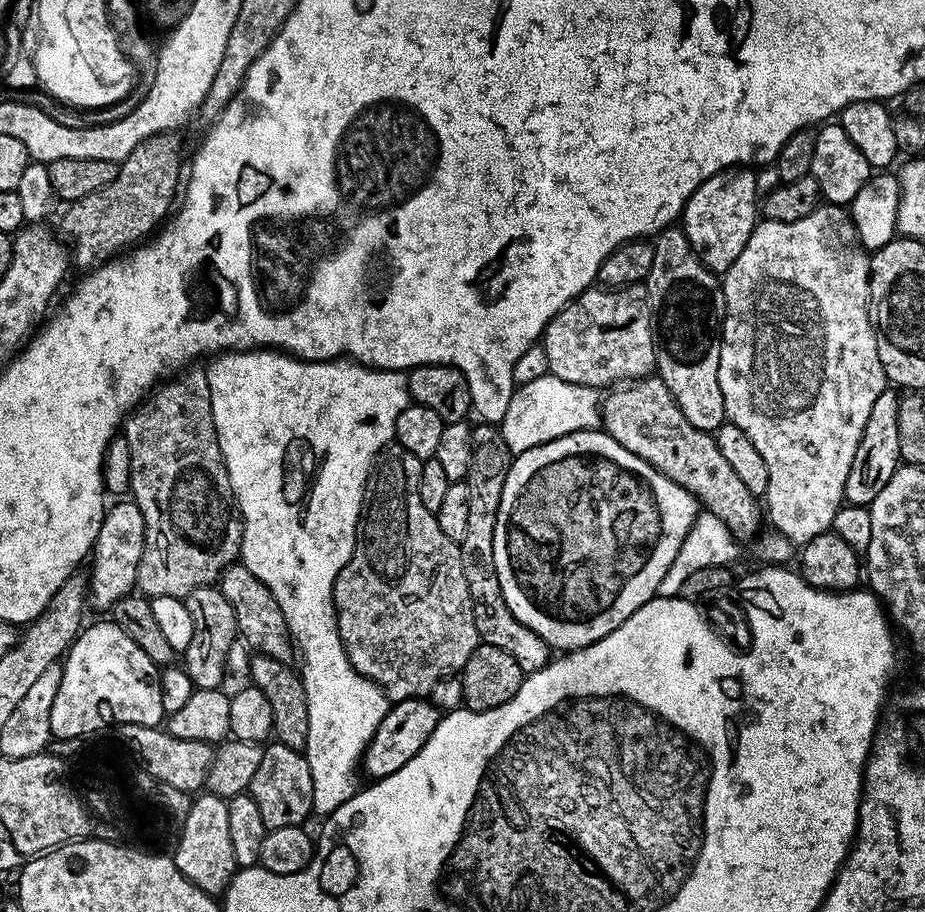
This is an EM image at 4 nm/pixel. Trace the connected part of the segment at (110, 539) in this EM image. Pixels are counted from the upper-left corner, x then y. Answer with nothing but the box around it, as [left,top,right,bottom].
[88,498,146,609]

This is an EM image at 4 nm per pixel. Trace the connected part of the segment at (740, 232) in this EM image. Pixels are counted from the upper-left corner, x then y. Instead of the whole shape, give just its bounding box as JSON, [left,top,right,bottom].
[682,166,758,274]

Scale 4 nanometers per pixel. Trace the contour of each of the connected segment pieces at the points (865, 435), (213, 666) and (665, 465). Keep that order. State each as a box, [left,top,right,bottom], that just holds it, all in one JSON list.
[[844,390,901,506],[182,584,238,688],[602,374,762,541]]

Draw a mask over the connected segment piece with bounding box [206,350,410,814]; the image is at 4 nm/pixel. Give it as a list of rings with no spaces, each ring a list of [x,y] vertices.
[[[233,350],[231,352],[225,352],[217,355],[215,359],[211,361],[212,365],[207,365],[206,371],[208,374],[208,385],[210,386],[210,402],[212,403],[212,409],[214,410],[214,426],[216,427],[216,433],[218,434],[218,446],[222,450],[224,455],[224,461],[226,462],[226,470],[228,471],[228,477],[230,478],[230,486],[232,487],[232,495],[236,501],[236,506],[240,514],[240,519],[244,522],[244,537],[242,538],[242,546],[240,547],[239,559],[244,563],[245,566],[251,570],[251,572],[260,579],[264,585],[269,588],[274,594],[274,598],[278,598],[278,606],[282,606],[282,614],[286,618],[286,626],[288,627],[288,633],[292,636],[294,641],[295,651],[298,653],[298,660],[304,663],[302,667],[302,679],[304,681],[304,689],[306,690],[306,702],[308,703],[308,709],[310,710],[310,730],[306,734],[306,746],[303,748],[304,757],[310,762],[310,774],[314,774],[314,802],[312,803],[313,813],[327,814],[333,812],[338,806],[342,806],[346,803],[351,796],[356,795],[358,791],[358,783],[356,784],[356,768],[358,772],[358,765],[361,763],[364,755],[364,750],[368,744],[372,741],[372,735],[378,730],[378,726],[382,722],[382,718],[386,718],[390,707],[390,701],[384,692],[377,686],[372,680],[366,679],[362,674],[358,674],[358,670],[354,670],[354,666],[350,662],[350,658],[346,654],[344,649],[344,643],[342,638],[338,634],[338,626],[336,625],[336,607],[332,601],[332,587],[334,582],[338,578],[338,574],[342,570],[342,566],[346,566],[346,562],[350,562],[352,557],[352,551],[356,545],[356,526],[360,522],[360,511],[364,505],[364,488],[368,484],[370,479],[370,473],[374,468],[374,461],[372,459],[379,457],[382,450],[387,449],[387,444],[393,443],[396,434],[396,423],[398,422],[398,414],[402,414],[402,410],[406,410],[406,406],[410,402],[408,394],[408,378],[404,372],[386,372],[383,368],[368,368],[364,364],[357,364],[355,360],[351,358],[337,358],[334,360],[302,360],[295,356],[288,355],[287,352],[281,352],[279,350]]]

